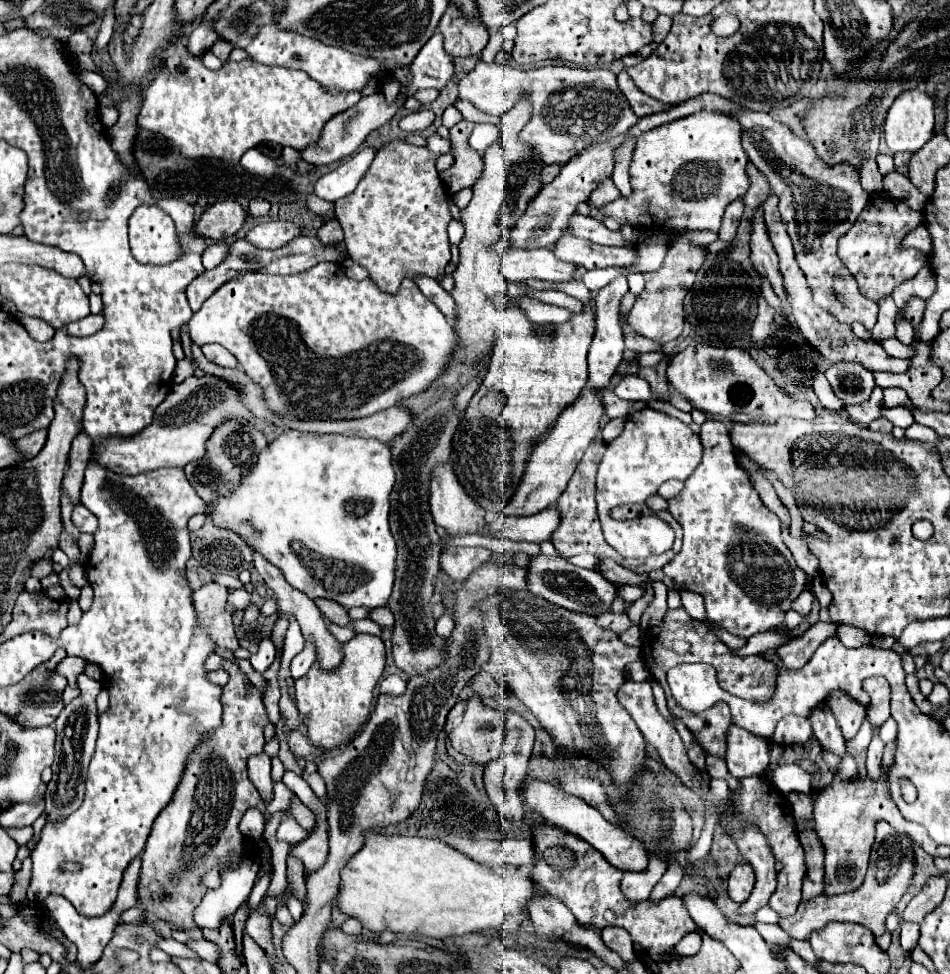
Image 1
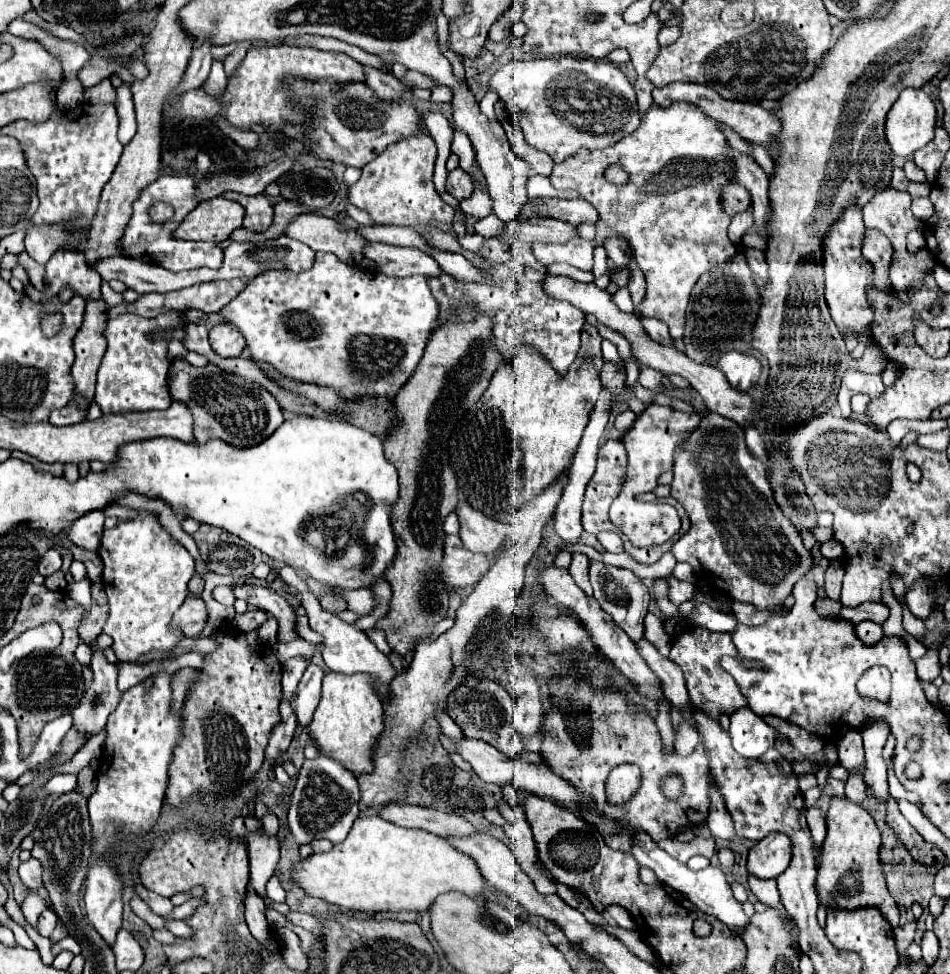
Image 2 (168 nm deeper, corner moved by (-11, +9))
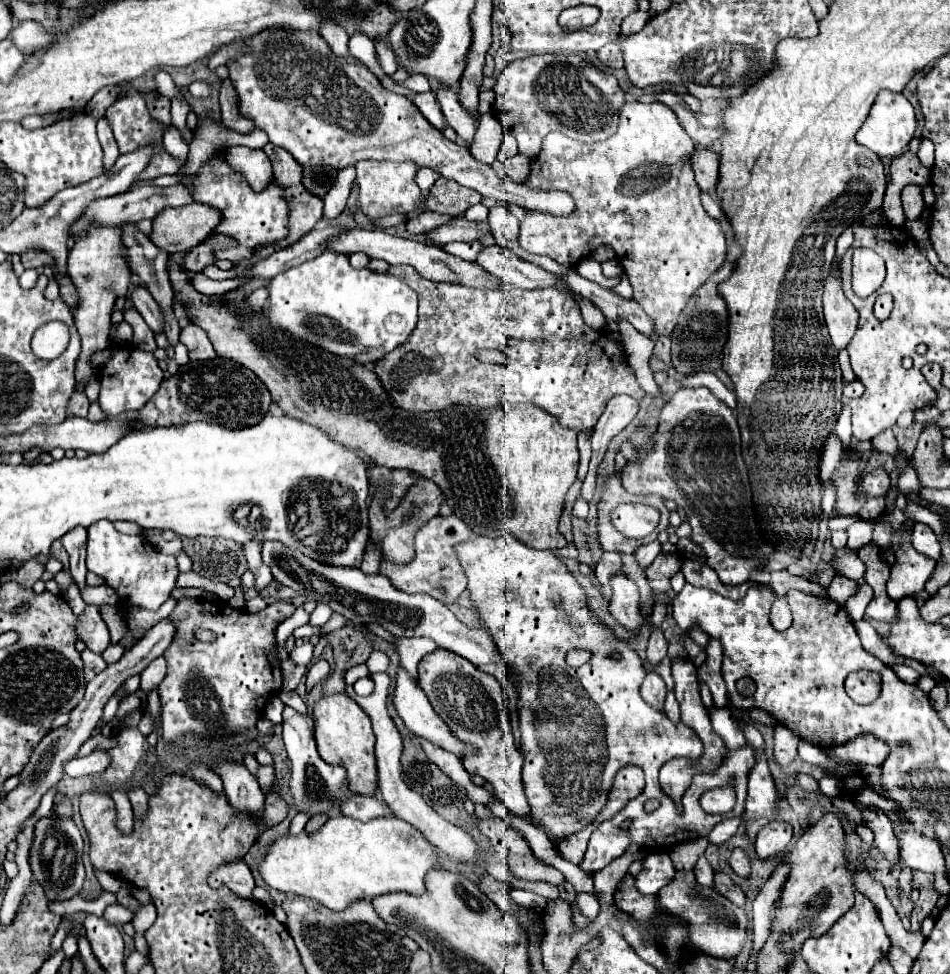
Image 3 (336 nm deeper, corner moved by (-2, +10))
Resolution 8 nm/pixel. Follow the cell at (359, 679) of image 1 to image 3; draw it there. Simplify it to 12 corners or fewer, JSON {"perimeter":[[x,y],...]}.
{"perimeter":[[348,694],[314,704],[320,756],[374,796],[372,722]]}

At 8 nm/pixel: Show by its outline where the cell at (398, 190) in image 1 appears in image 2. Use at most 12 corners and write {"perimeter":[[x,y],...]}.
{"perimeter":[[433,137],[399,141],[363,167],[349,201],[377,225],[413,227],[459,253],[455,209],[433,185]]}

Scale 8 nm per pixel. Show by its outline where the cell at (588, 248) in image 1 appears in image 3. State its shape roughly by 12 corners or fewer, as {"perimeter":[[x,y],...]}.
{"perimeter":[[464,216],[434,228],[436,244],[472,242],[492,234],[488,220],[470,222]]}

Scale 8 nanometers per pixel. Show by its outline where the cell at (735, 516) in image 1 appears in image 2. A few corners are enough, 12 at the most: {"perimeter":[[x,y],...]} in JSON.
{"perimeter":[[707,411],[677,447],[671,549],[737,601],[811,569],[743,427]]}

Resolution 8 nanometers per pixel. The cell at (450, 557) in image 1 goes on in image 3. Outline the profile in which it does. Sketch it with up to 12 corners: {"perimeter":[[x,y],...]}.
{"perimeter":[[456,516],[416,534],[414,562],[380,574],[410,594],[450,604],[466,590],[454,546],[468,536]]}

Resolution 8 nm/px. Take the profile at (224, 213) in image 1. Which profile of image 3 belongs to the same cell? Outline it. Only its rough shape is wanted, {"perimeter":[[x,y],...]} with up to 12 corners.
{"perimeter":[[192,202],[154,218],[150,240],[168,254],[204,242],[222,214]]}

